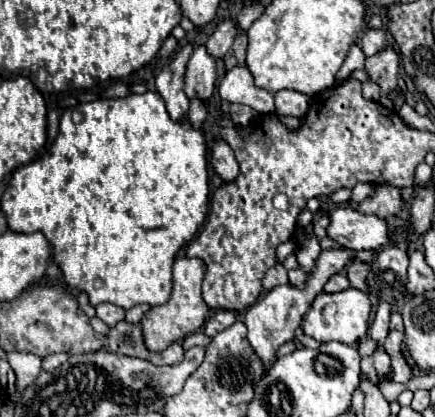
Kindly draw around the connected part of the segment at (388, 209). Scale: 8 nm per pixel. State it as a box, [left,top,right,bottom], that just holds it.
[357,185,403,219]

